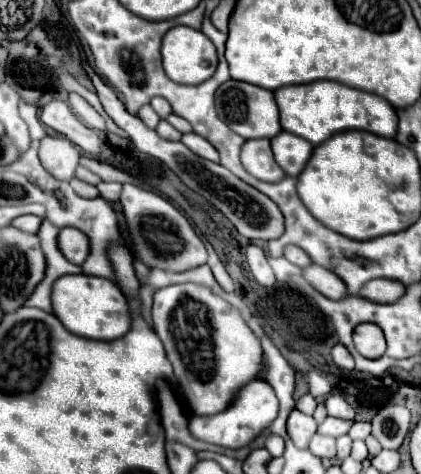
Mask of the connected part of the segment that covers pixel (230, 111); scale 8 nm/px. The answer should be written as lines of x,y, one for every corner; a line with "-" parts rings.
226,81
216,91
216,111
218,117
238,135
244,139
258,139
258,137
274,137
282,131
278,123
278,107
274,103
274,95
262,87
254,87
242,81

